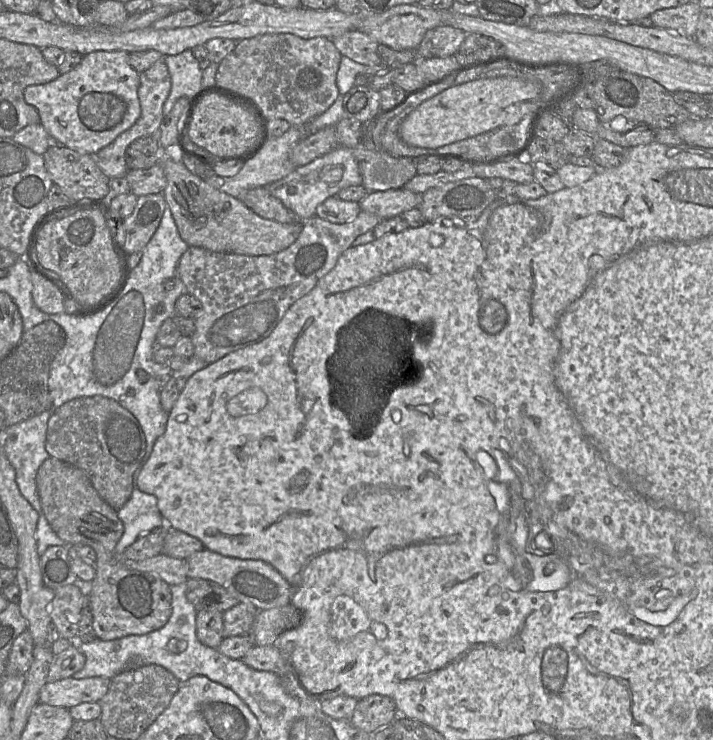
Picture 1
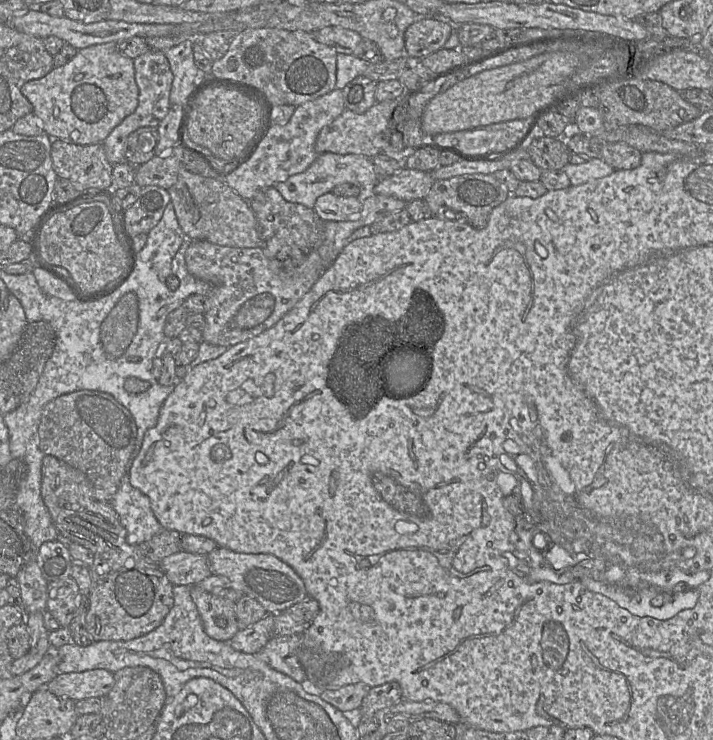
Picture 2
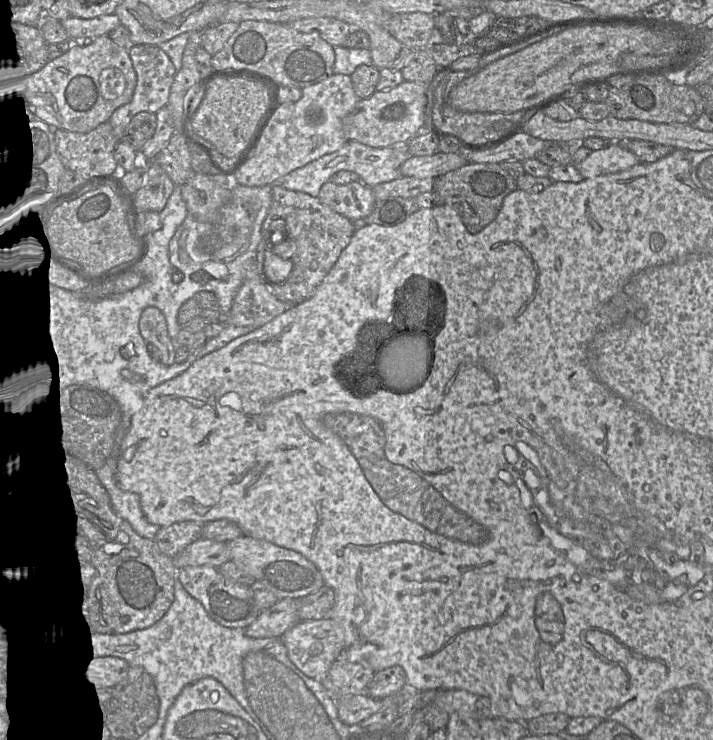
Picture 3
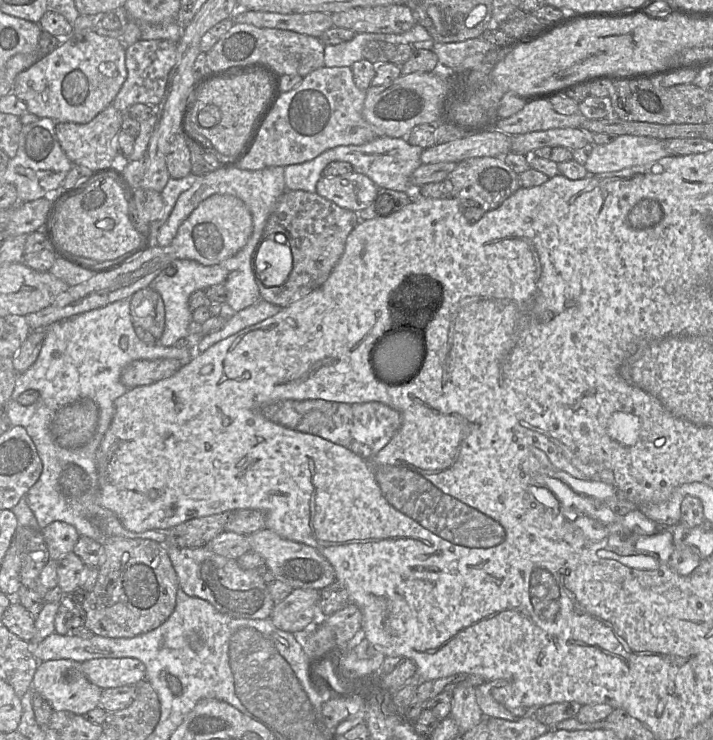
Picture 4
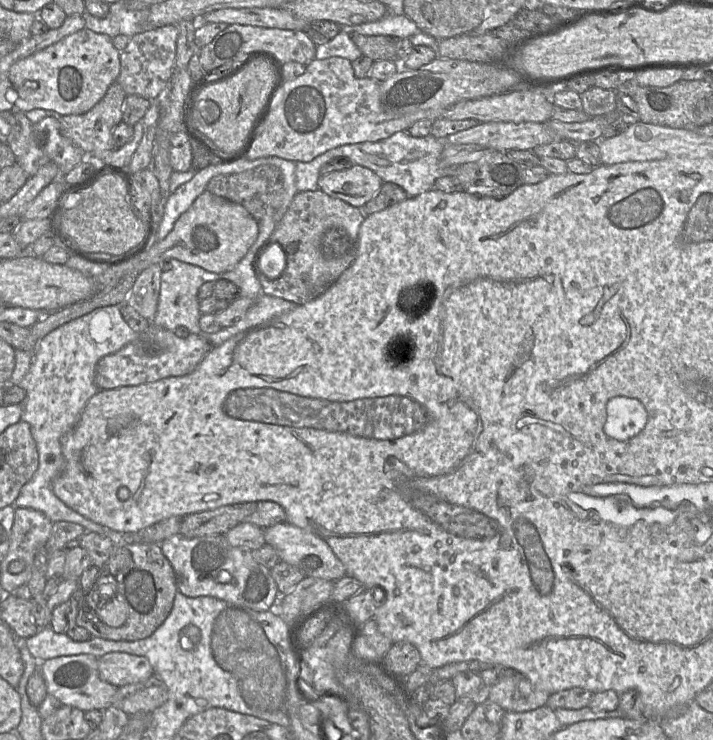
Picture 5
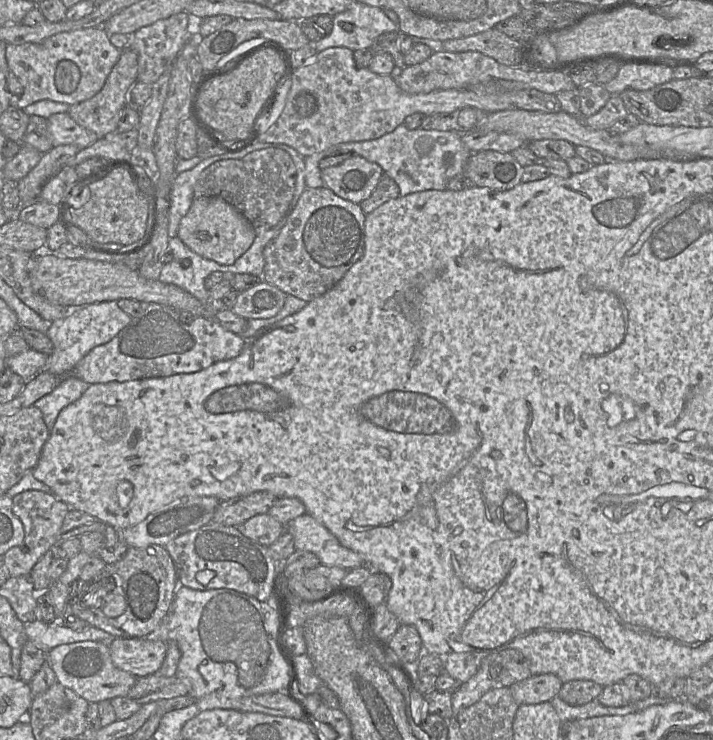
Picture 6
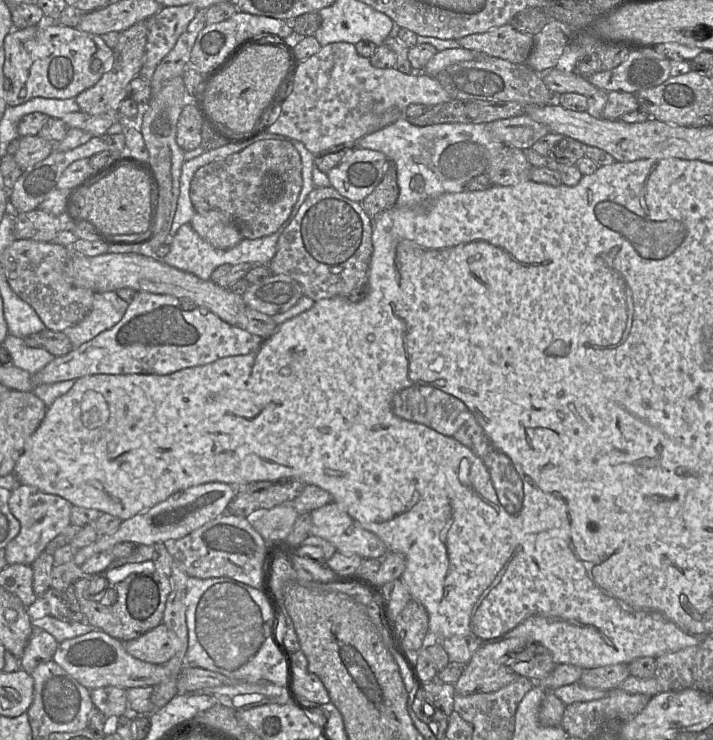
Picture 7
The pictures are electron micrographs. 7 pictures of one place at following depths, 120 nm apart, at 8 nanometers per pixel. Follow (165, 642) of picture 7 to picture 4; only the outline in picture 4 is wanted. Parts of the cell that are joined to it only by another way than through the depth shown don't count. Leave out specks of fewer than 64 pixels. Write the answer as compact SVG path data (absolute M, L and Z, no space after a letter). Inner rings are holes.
M98 658L81 663L85 677L101 689L135 685L145 679L144 664L136 658Z

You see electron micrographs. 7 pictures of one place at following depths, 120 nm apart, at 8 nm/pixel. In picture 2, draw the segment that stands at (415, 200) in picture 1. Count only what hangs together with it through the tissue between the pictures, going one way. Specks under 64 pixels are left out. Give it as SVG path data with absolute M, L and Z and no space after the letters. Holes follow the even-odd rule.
M406 167L379 180L373 193L395 197L408 203L415 199L424 199L435 181L429 172Z

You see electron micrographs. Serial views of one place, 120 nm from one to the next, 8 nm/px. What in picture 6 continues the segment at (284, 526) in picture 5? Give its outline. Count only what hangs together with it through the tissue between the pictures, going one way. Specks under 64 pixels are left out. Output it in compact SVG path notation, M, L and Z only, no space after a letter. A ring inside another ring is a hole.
M308 513L293 519L286 525L296 550L314 553L321 564L351 570L364 565L364 558L344 547L337 537Z

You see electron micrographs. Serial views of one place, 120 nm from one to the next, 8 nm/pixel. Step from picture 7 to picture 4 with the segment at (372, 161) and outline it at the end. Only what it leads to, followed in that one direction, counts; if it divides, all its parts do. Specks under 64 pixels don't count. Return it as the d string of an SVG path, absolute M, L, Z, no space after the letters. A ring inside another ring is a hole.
M357 172L333 177L322 176L316 186L317 194L354 212L367 208L377 196L378 190L369 177Z

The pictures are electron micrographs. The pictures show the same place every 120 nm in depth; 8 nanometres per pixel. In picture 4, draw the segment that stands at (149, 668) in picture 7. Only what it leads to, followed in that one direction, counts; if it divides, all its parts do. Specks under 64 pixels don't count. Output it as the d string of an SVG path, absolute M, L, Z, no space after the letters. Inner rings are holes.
M67 659L39 662L33 676L31 690L43 697L53 711L66 711L75 715L83 715L98 707L102 691L85 677L81 663Z

